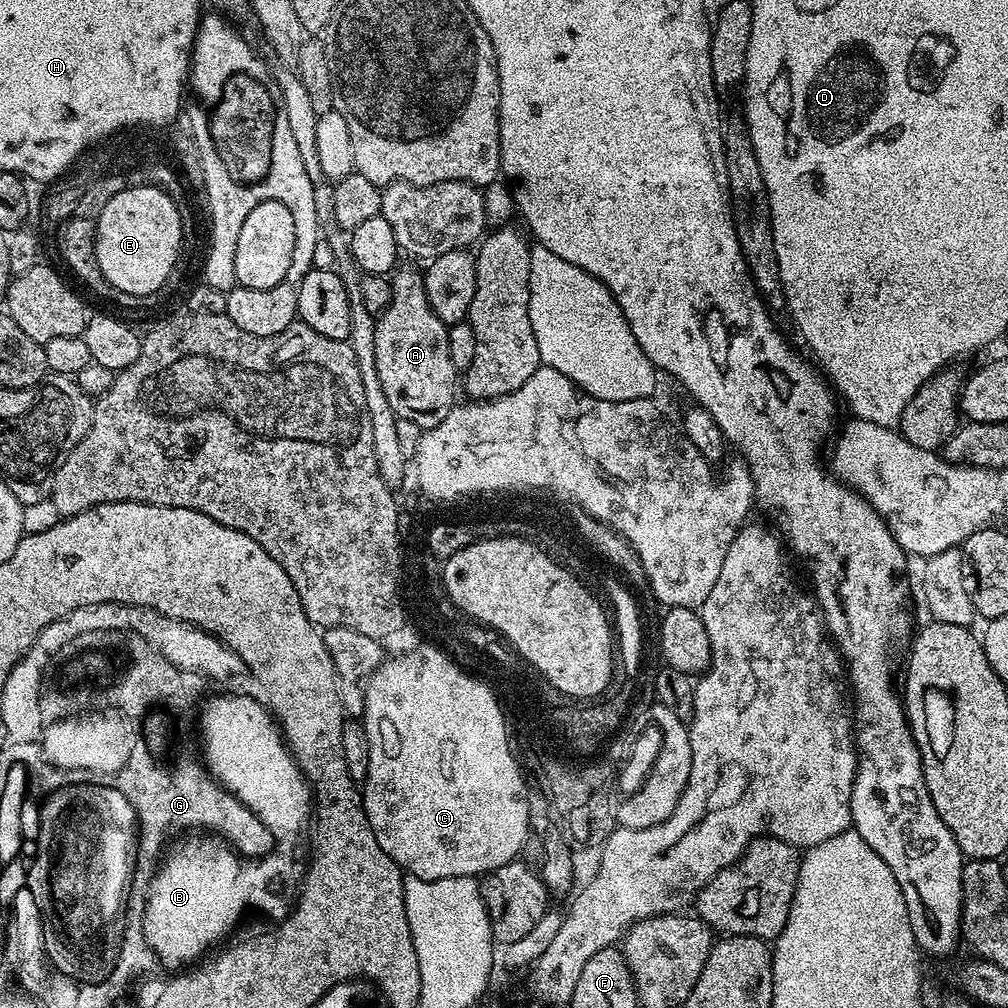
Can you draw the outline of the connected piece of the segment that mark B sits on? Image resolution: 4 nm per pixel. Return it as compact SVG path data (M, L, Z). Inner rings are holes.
M188 834L183 839L185 840L181 844L167 849L152 879L145 902L145 942L159 963L161 960L166 967L180 970L199 961L209 949L219 945L245 919L243 916L247 908L261 912L259 915L269 921L279 922L296 907L306 871L305 857L304 860L300 857L300 848L296 845L297 837L283 837L281 844L284 845L280 844L264 856L255 858L241 855L228 841L215 834Z

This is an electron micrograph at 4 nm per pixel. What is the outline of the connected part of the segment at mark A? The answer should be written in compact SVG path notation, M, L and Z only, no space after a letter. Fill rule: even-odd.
M400 266L390 279L392 297L386 310L376 316L374 362L396 419L406 419L427 430L438 426L458 403L458 369L450 362L448 325L434 314L430 298L426 298L423 271Z

